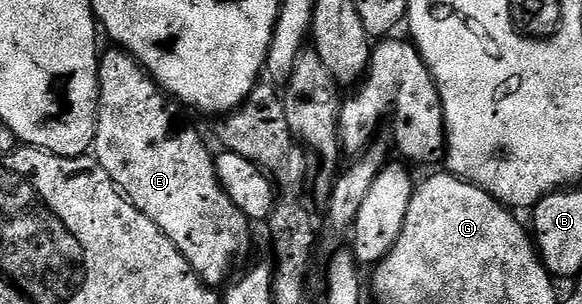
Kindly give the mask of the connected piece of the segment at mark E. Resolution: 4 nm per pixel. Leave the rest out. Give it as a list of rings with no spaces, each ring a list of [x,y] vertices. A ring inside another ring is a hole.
[[[122,48],[108,49],[99,58],[95,161],[128,202],[177,246],[204,284],[219,286],[243,248],[249,221],[221,186],[215,173],[215,156],[203,145],[202,138],[175,132],[163,89]]]

